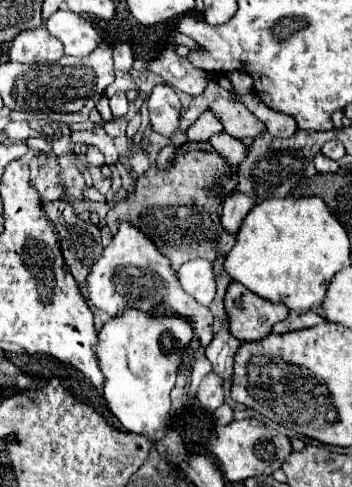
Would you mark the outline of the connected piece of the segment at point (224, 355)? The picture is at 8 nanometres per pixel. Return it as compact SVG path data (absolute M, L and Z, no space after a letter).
M225 317L225 323L215 333L211 345L205 347L205 357L209 359L213 371L219 373L219 377L223 377L223 383L233 379L233 357L235 357L239 345L241 345L241 341L229 333L229 323Z

